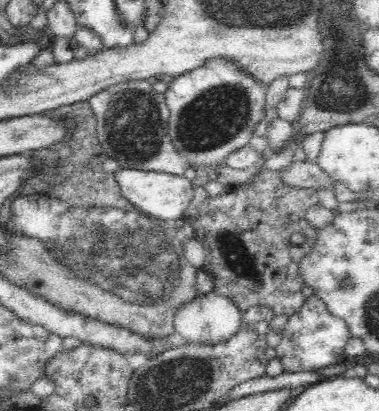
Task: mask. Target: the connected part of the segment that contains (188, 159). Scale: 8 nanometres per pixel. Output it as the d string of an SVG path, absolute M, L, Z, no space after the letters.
M212 58L195 71L168 78L166 83L168 88L163 96L169 109L169 136L177 153L180 153L186 165L191 168L206 169L223 164L230 153L248 146L255 135L256 125L264 120L268 109L266 104L268 85L254 79L248 71L230 60Z

